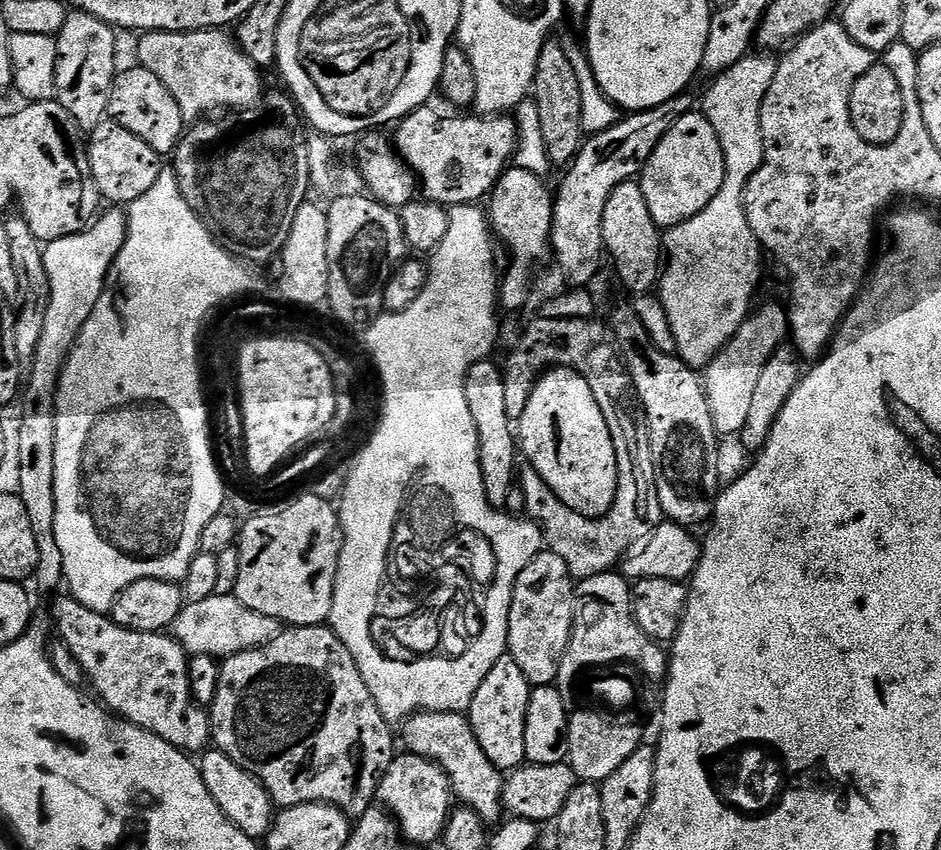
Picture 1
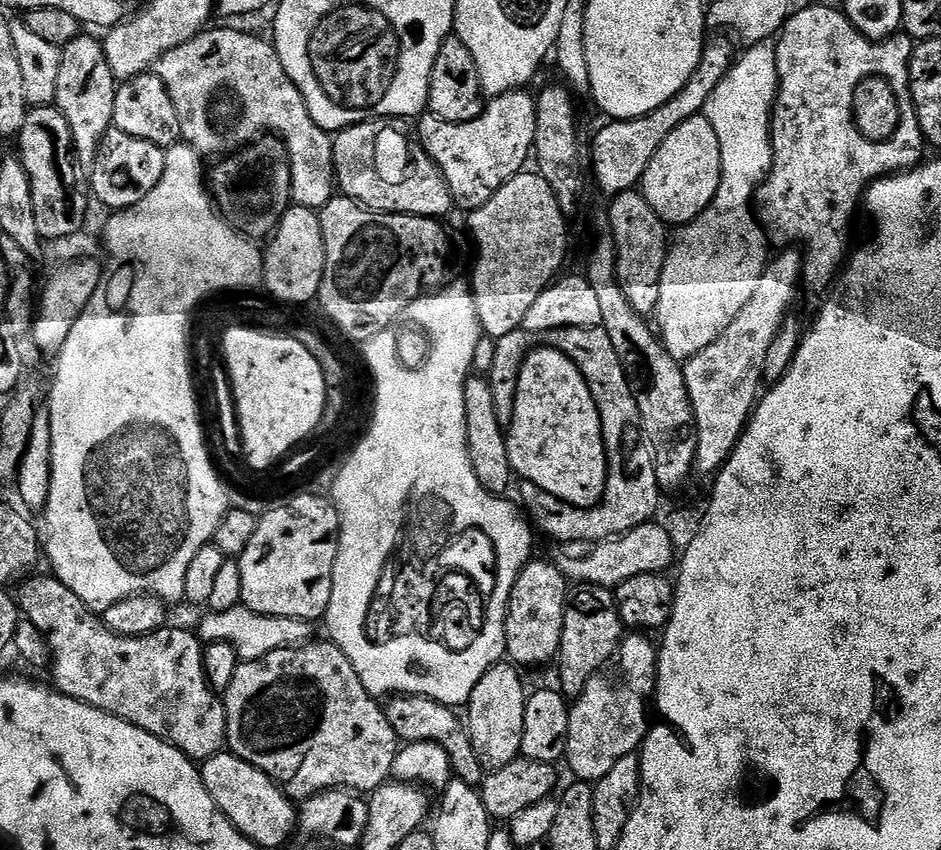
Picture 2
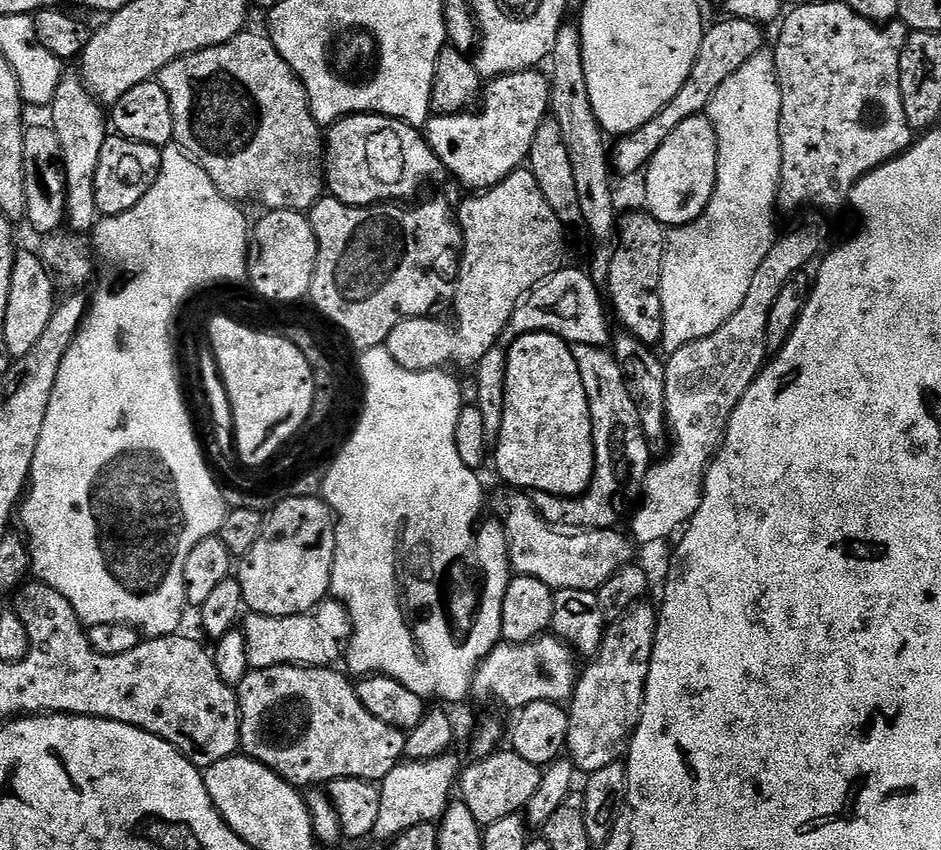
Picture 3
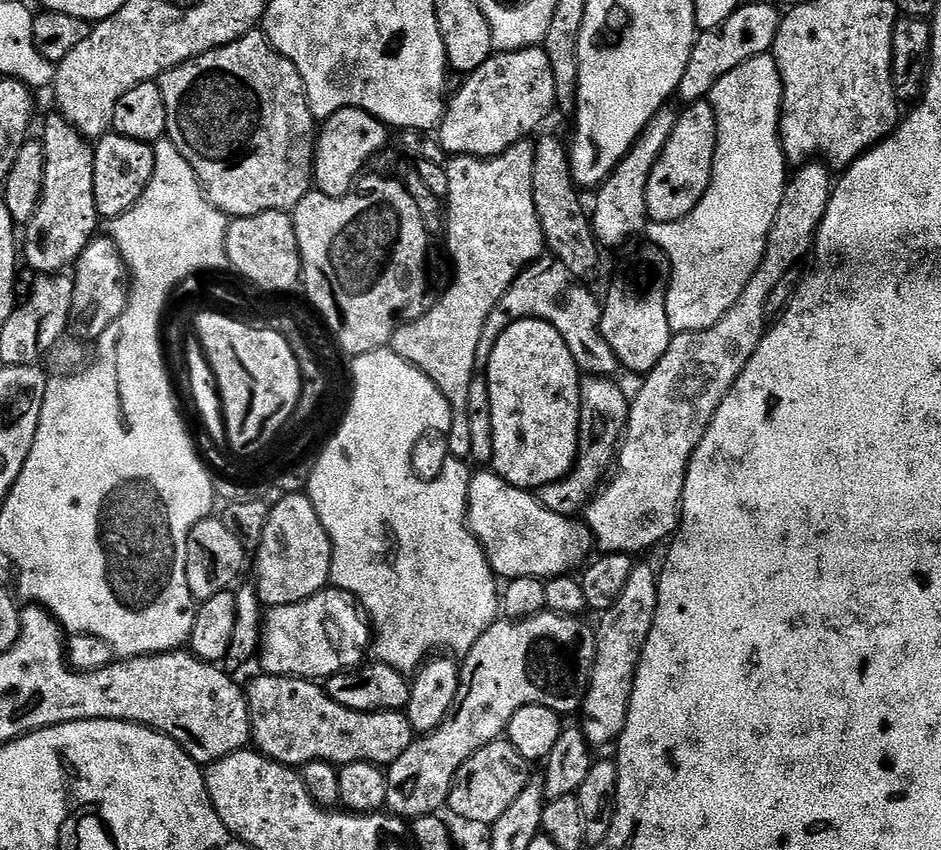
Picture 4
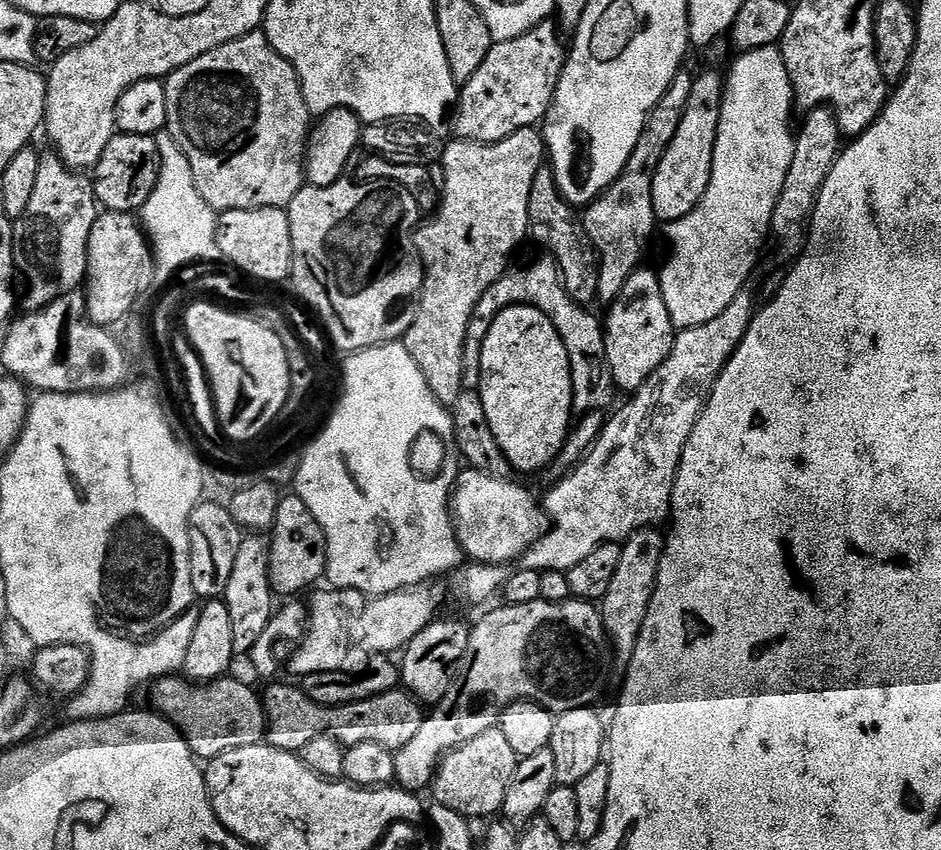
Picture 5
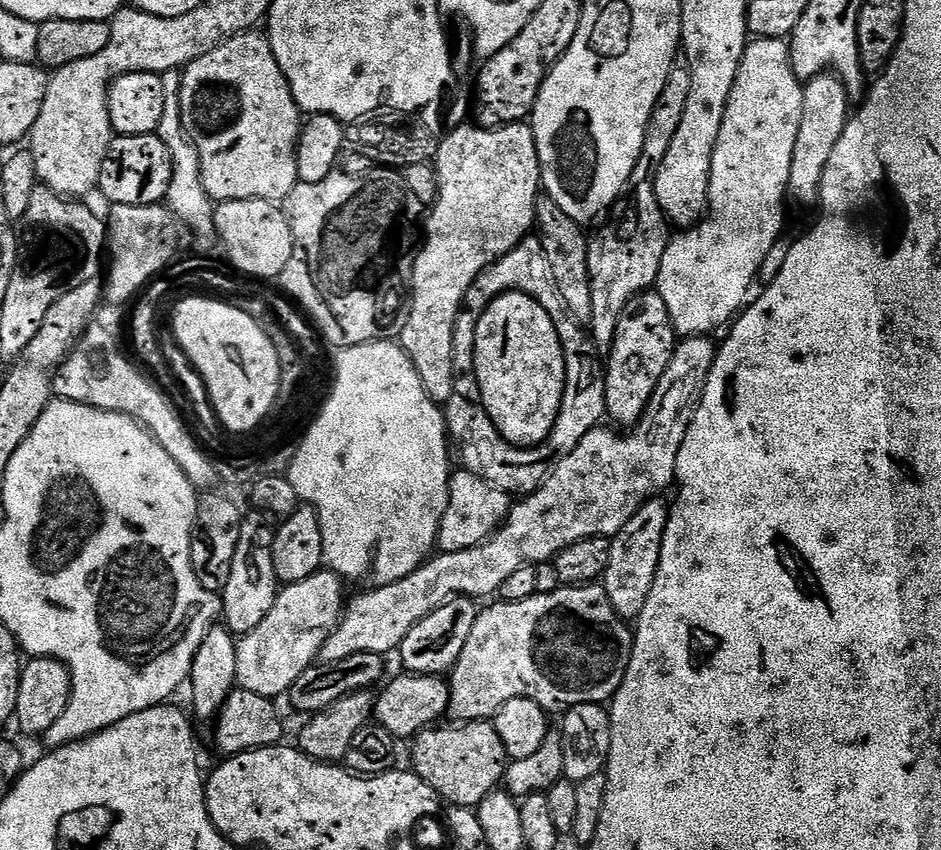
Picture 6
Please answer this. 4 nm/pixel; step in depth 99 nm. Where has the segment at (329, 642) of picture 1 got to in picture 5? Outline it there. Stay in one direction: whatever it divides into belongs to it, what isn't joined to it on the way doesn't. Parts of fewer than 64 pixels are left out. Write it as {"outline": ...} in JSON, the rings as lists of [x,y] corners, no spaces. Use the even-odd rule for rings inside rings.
{"outline":[[[272,684],[262,692],[262,699],[267,743],[283,752],[297,754],[310,742],[314,742],[314,738],[323,736],[335,736],[336,741],[344,745],[345,749],[364,742],[374,742],[375,745],[386,746],[392,753],[396,753],[418,735],[418,730],[422,730],[422,722],[426,715],[420,701],[407,690],[383,692],[369,700],[327,708],[311,700],[303,687]]]}

